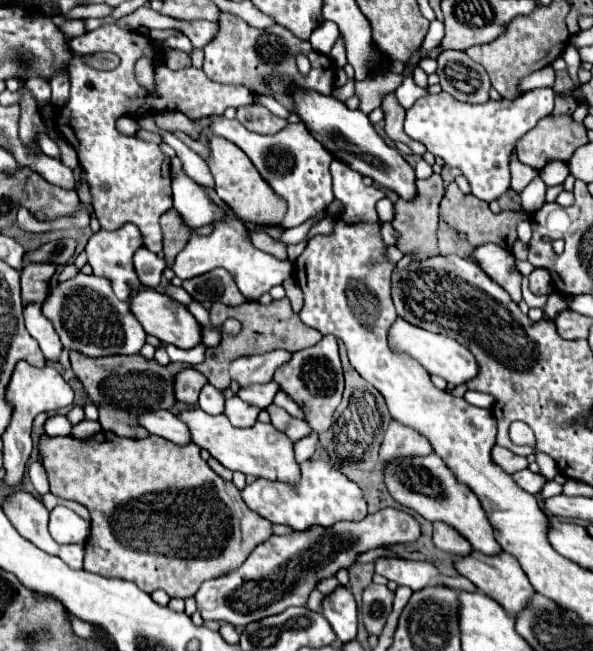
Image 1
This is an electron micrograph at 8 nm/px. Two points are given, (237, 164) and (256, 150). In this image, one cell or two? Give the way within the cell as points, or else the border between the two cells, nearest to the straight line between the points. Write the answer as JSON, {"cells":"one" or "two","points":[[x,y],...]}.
{"cells":"two","points":[[211,135],[222,136],[241,148],[247,154],[248,159],[251,159],[255,168],[259,170],[259,174],[263,176],[272,188]]}

